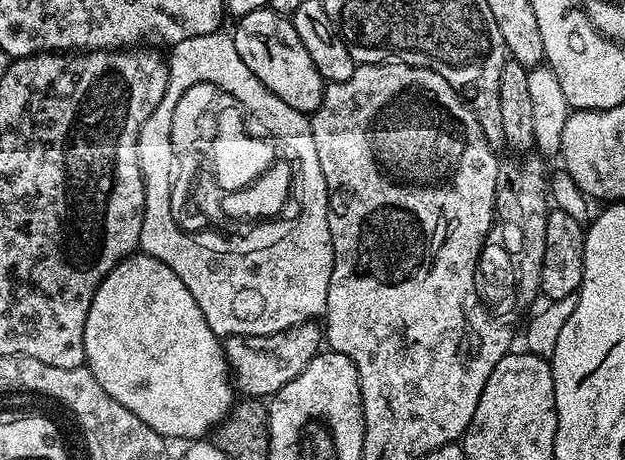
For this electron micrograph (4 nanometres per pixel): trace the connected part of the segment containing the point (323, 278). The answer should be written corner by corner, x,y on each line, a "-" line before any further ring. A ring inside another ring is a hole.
219,31
217,33
209,33
208,35
196,35
196,39
184,39
184,43
173,46
168,53
168,64
170,67
170,82
166,88
164,99
156,107
156,111
152,111
152,115
148,115
148,119
142,128
146,135
148,135
148,147
152,147
152,153
148,153
148,159
138,157
140,159
140,167
142,168
142,178
146,184
146,206
144,207
144,215
142,216
142,226
140,227
140,239
138,244
141,252
148,254
152,259
160,259
160,263
164,263
164,267
172,267
172,271
176,271
176,276
180,278
180,283
184,283
184,287
188,287
188,291
192,291
192,299
196,299
196,307
200,307
200,311
204,311
204,319
208,319
208,327
212,327
212,331
219,335
226,337
259,337
260,335
272,335
276,331
284,331
291,329
297,325
303,325
305,321
313,321
321,318
326,311
326,300
328,299
328,283
332,279
332,267
334,266
334,252
332,251
332,235
328,231
328,187
324,183
324,171
320,171
320,159
316,155
316,143
312,139
312,127
310,126
310,119
307,114
302,113
298,116
298,123
300,129
294,129
292,135
288,137
280,137
278,135
277,141
285,149
286,154
290,157
299,157
302,161
301,165
278,165
274,171
266,173
266,217
242,217
242,219
196,219
192,221
192,227
175,227
174,222
171,220
172,212
170,205
170,180
173,175
173,168
171,160
166,161
162,147
167,146
167,130
170,125
171,108
178,101
179,94
182,90
195,80
214,80
219,84
226,85
226,89
231,89
231,92
237,93
238,97
245,102
247,112
250,113
250,128
259,133
262,129
261,116
266,113
266,92
268,87
264,87
264,83
260,83
260,79
256,79
256,75
252,75
252,71
248,71
248,67
244,64
244,59
240,59
240,51
236,51
236,43
233,36
229,32
-
160,147
160,161
156,161
150,155
156,155
154,149
-
194,241
218,241
218,251
222,253
254,253
254,257
218,257
218,253
206,253
206,249
198,249
198,245
194,245

